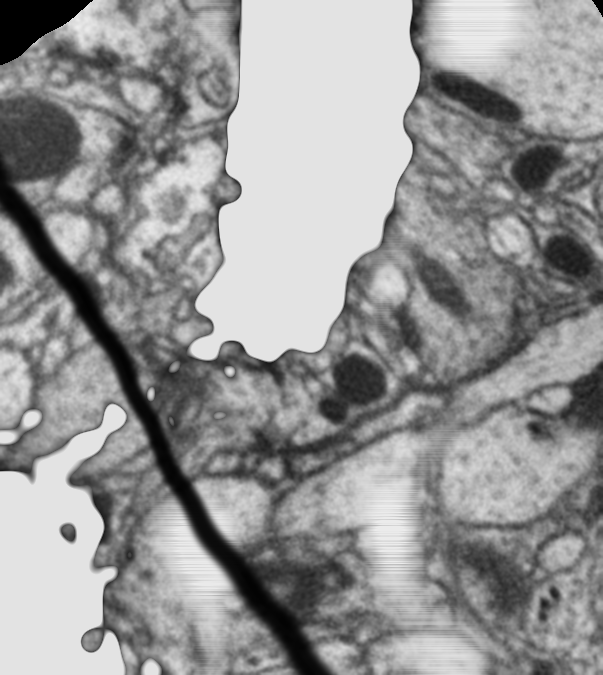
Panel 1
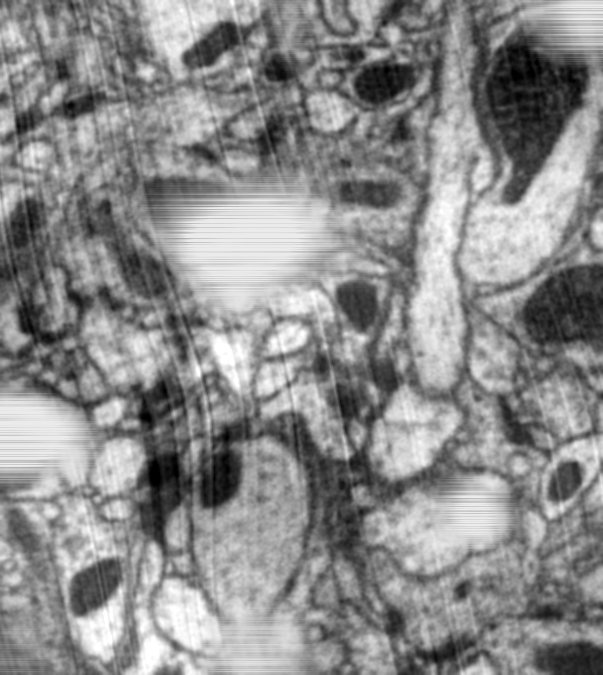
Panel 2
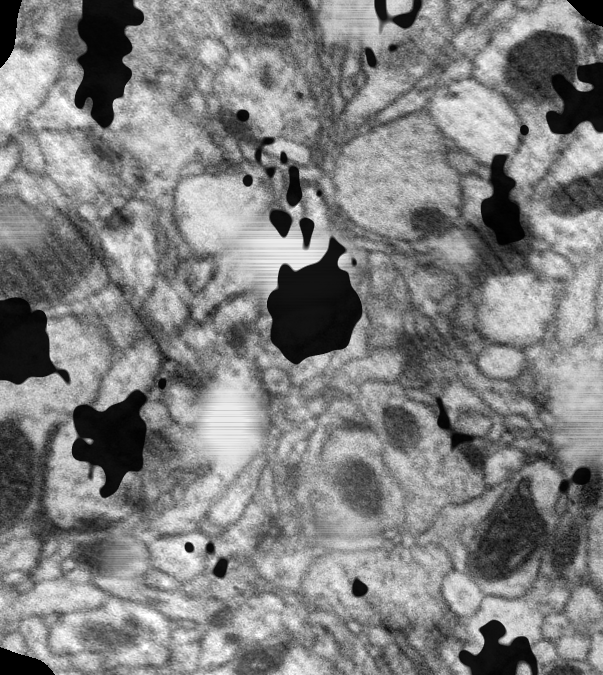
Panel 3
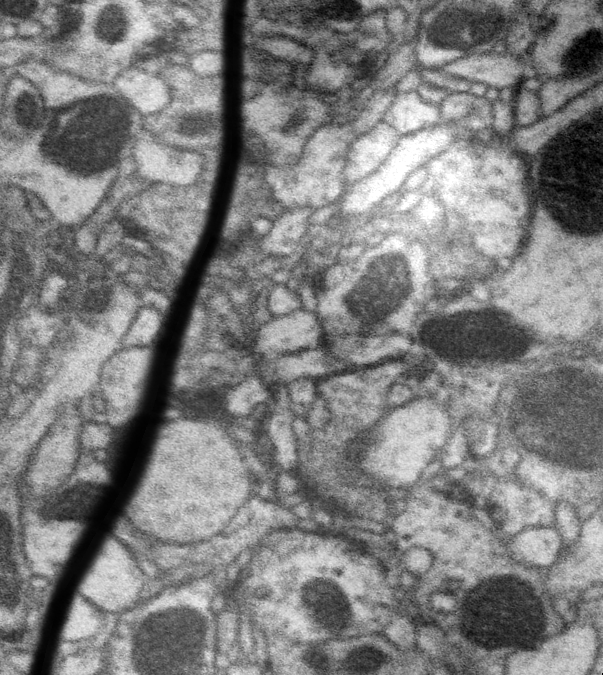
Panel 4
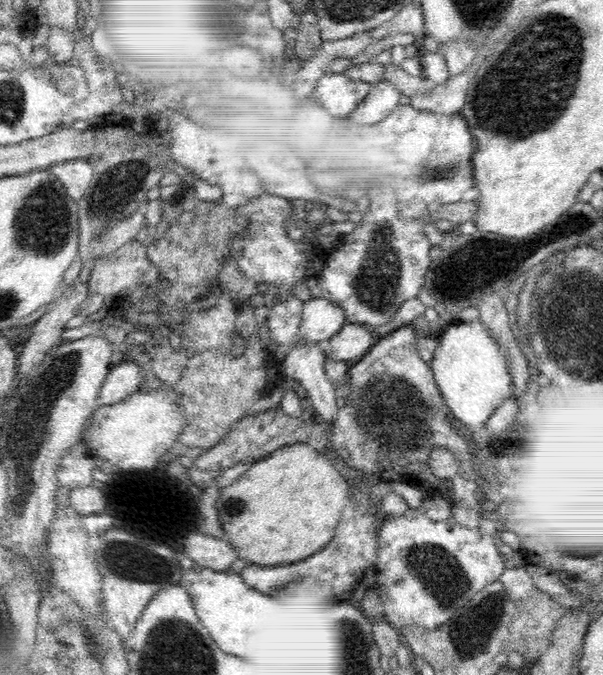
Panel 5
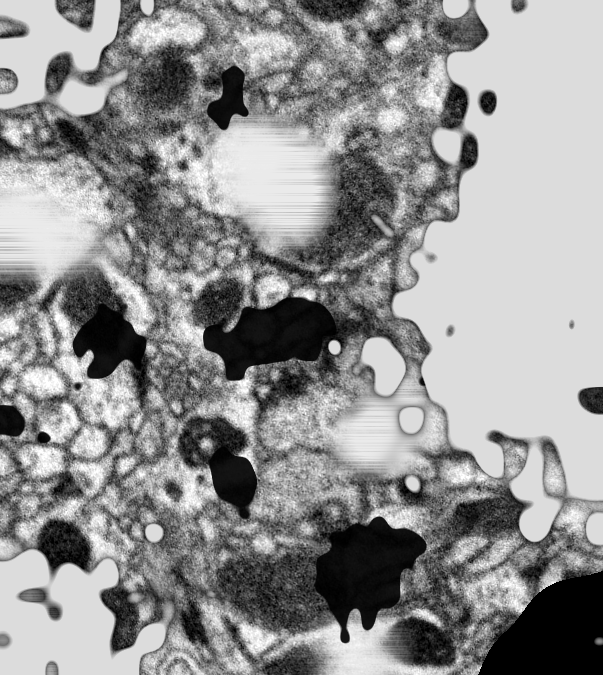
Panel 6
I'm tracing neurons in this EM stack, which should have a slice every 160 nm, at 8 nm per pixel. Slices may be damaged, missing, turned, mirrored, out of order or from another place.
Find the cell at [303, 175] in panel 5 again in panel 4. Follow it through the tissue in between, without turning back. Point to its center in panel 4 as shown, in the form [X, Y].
[316, 182]

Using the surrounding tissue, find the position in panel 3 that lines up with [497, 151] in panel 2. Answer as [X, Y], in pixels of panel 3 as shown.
[34, 448]

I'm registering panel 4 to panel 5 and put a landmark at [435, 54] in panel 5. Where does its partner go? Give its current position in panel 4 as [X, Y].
[518, 102]

